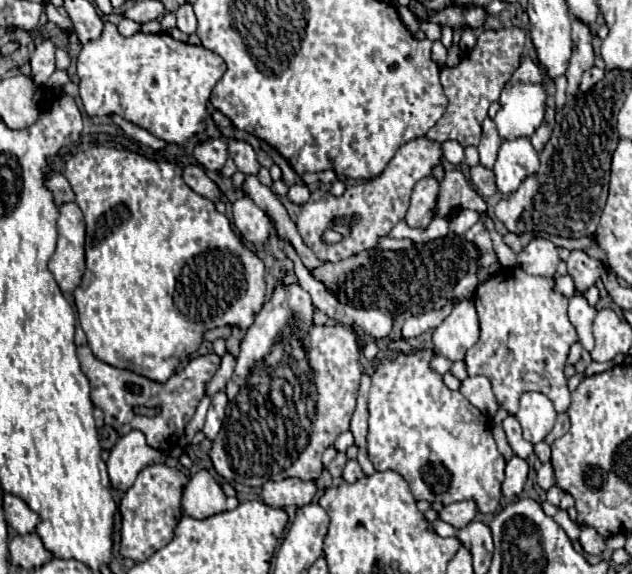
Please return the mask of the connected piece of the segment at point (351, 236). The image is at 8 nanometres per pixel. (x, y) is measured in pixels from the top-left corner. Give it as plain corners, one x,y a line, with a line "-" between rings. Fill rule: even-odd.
417,137
395,153
385,171
367,183
347,187
343,197
329,195
329,191
313,191
309,201
301,207
297,217
297,229
305,241
305,245
321,259
321,261
341,261
365,249
373,249
377,239
387,235
391,227
405,217
409,207
409,197
413,185
431,175
431,167
441,163
441,145
437,141
429,141
427,137

